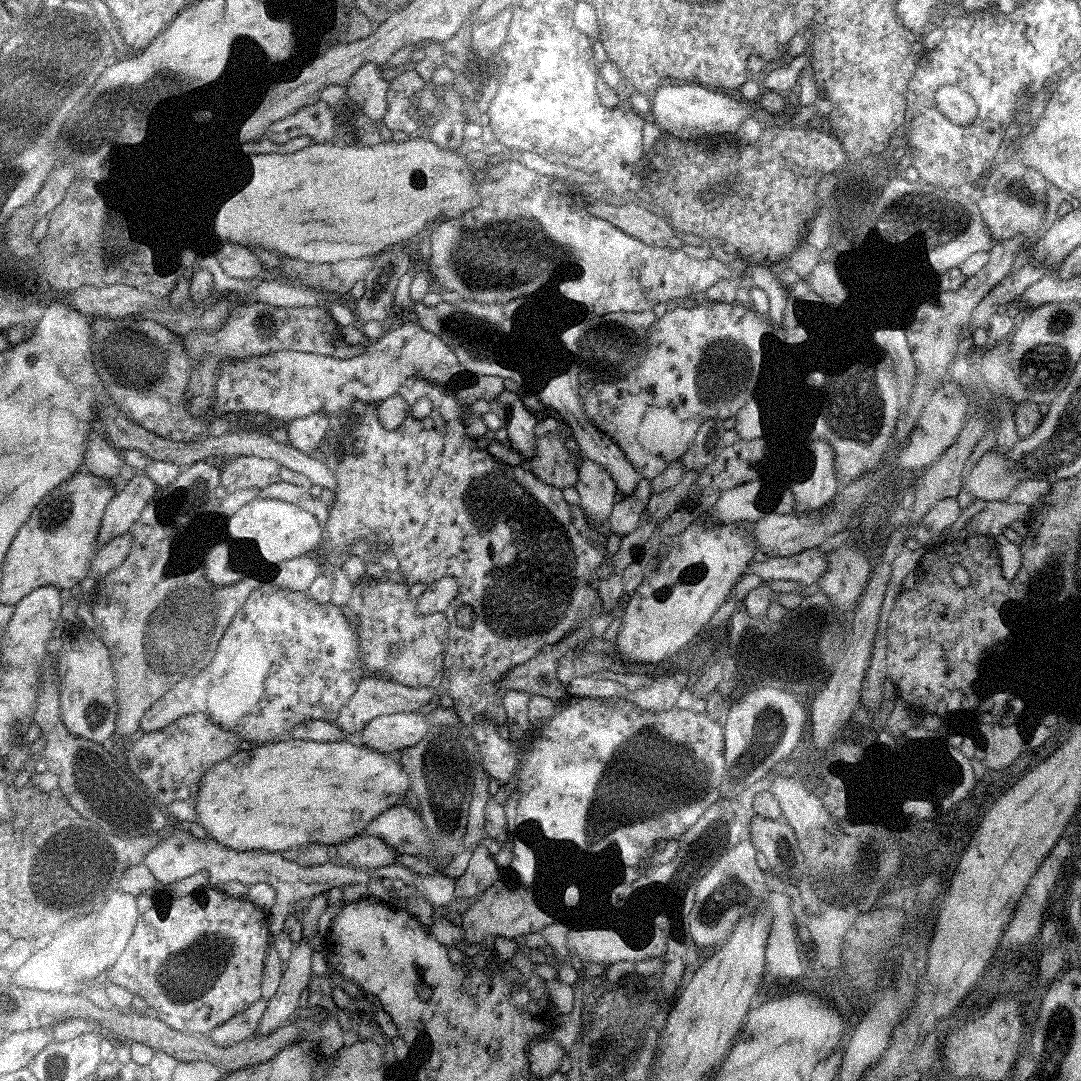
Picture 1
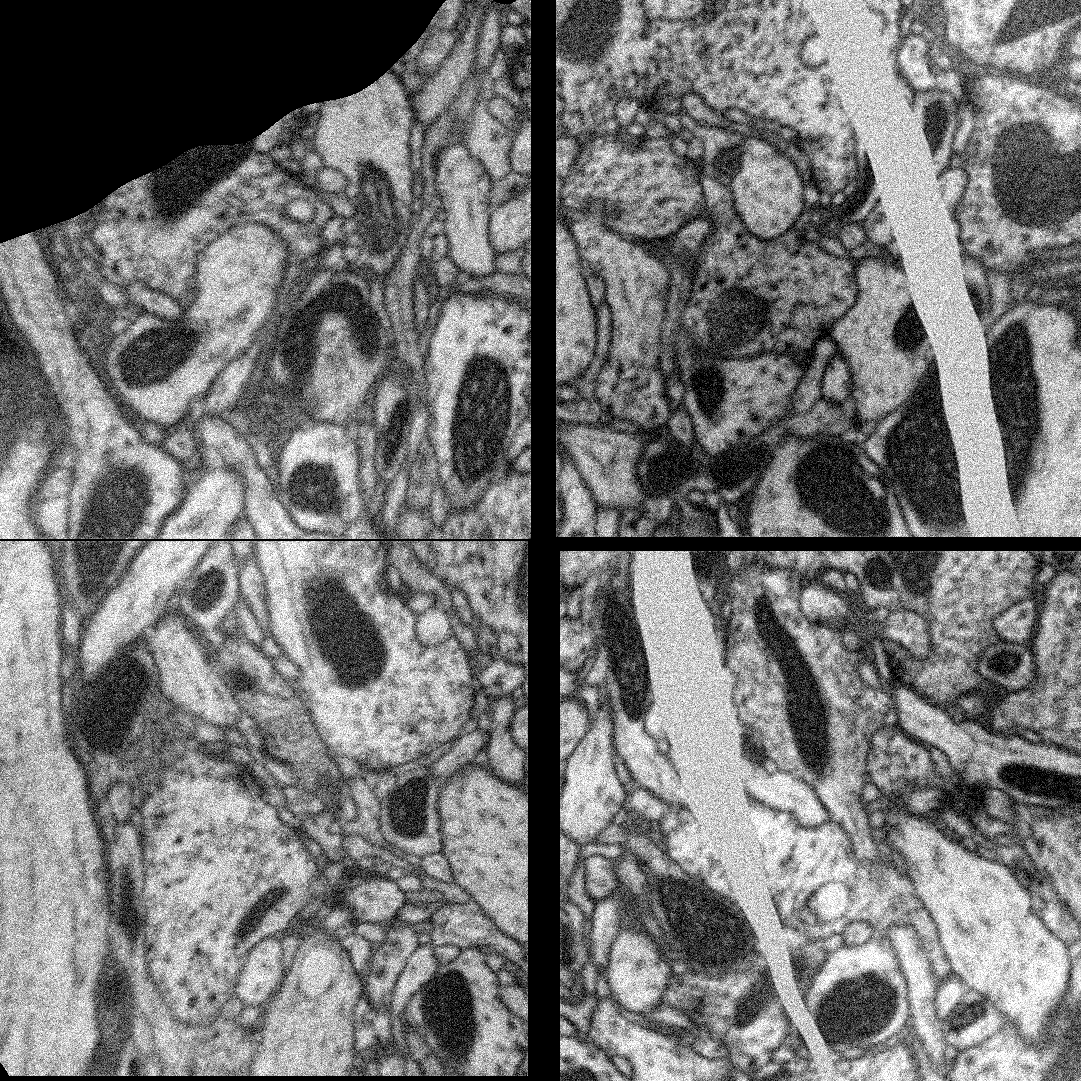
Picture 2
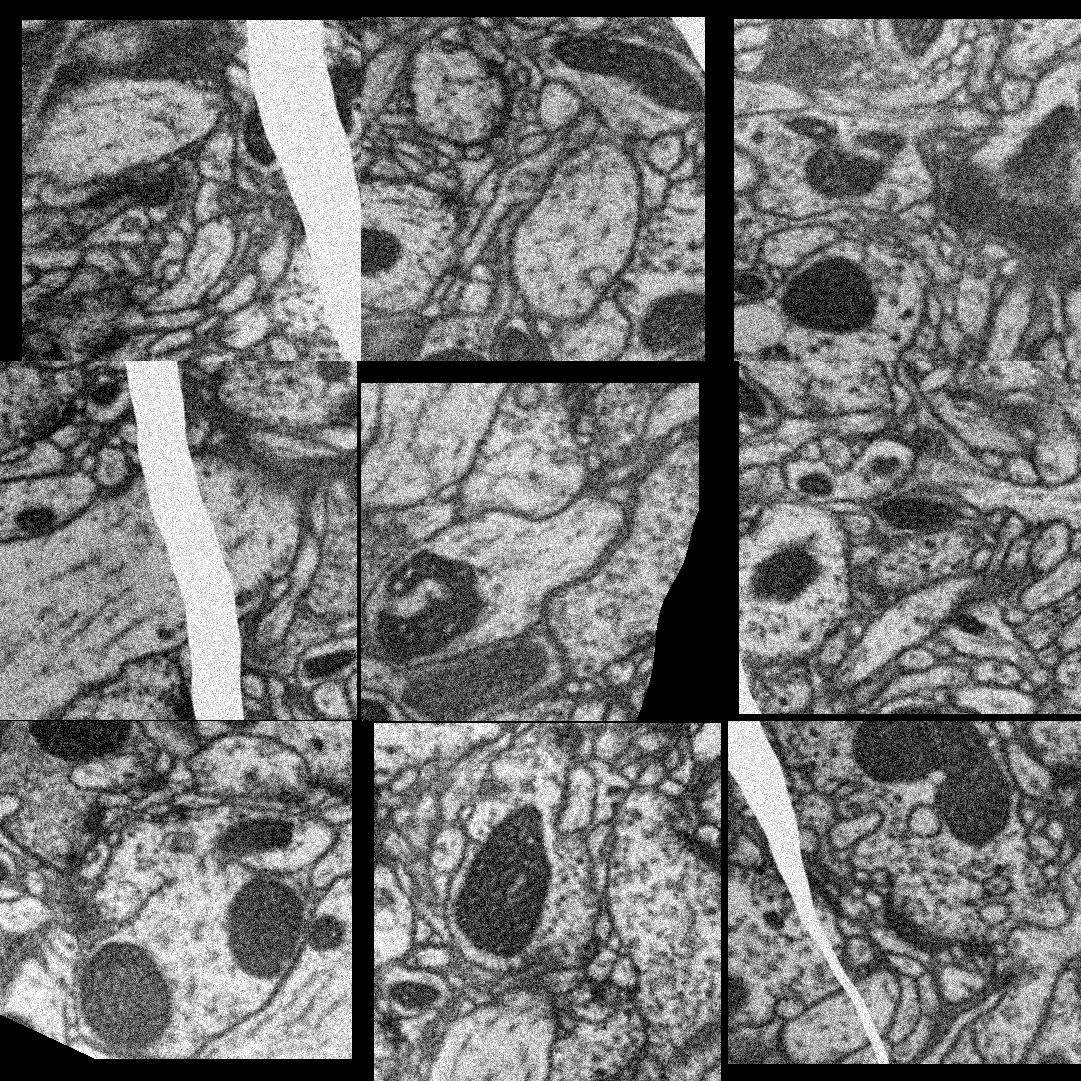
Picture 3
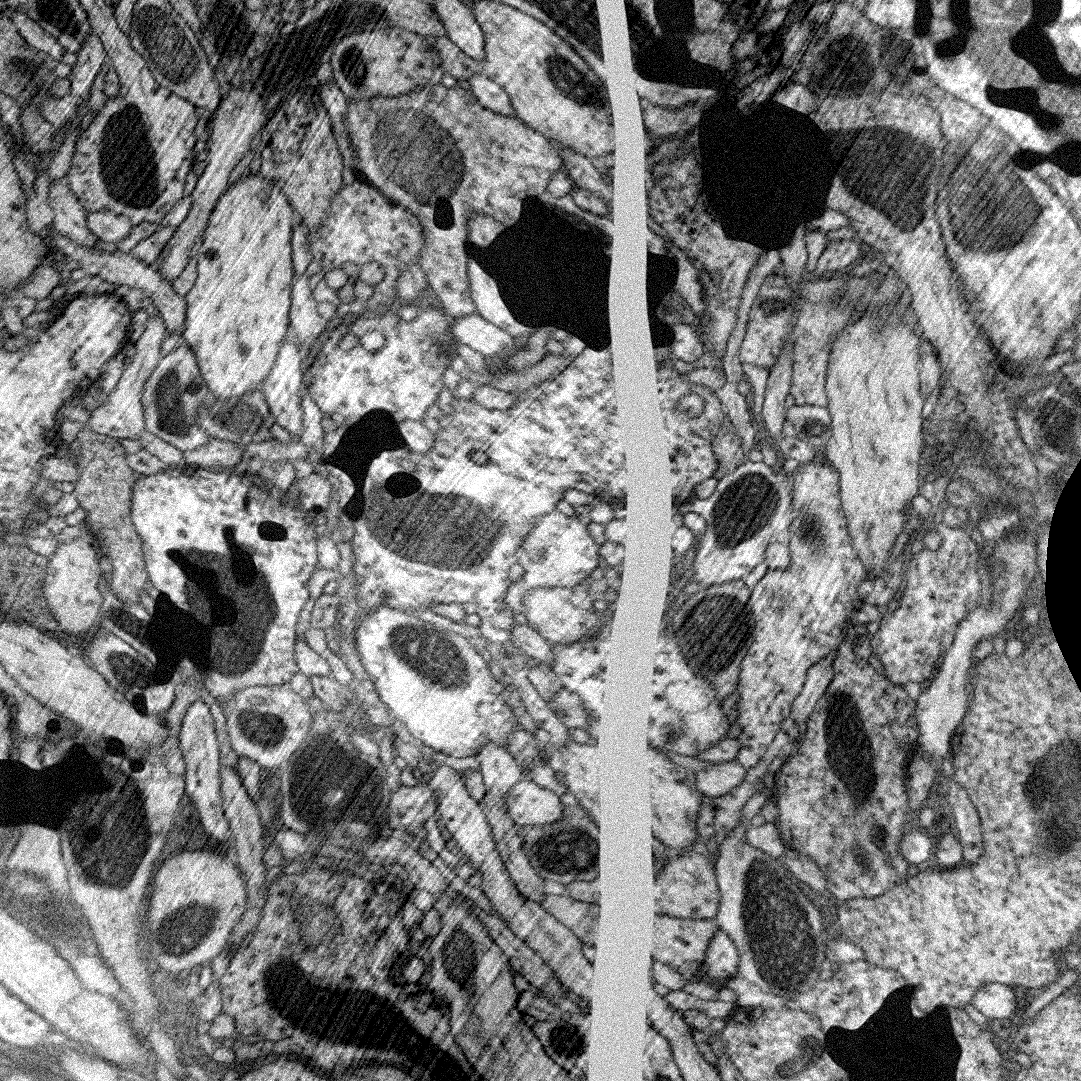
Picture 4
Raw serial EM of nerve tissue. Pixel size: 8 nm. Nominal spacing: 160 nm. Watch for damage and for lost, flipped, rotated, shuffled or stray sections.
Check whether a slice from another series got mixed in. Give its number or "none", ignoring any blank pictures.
none

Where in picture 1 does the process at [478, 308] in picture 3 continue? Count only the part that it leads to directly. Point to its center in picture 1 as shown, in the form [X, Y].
[175, 855]

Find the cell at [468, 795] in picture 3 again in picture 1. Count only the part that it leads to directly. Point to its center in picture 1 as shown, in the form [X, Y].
[607, 345]

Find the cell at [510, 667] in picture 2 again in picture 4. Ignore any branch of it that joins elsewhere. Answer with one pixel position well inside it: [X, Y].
[316, 492]

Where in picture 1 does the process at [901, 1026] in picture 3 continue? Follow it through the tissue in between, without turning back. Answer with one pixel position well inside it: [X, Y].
[294, 494]

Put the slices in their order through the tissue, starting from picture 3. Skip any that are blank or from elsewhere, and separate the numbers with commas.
3, 1, 4, 2

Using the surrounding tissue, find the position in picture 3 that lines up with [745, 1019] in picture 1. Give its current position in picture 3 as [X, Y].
[184, 79]

